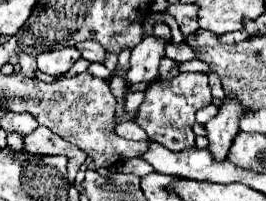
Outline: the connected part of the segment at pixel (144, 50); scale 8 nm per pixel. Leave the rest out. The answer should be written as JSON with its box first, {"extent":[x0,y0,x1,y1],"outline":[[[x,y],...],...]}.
{"extent":[124,36,168,84],"outline":[[[156,36],[142,38],[142,42],[132,50],[130,70],[126,72],[124,78],[130,84],[156,80],[158,78],[158,66],[160,66],[160,60],[164,58],[166,44],[168,44],[168,40],[164,40],[164,38],[156,38]]]}

